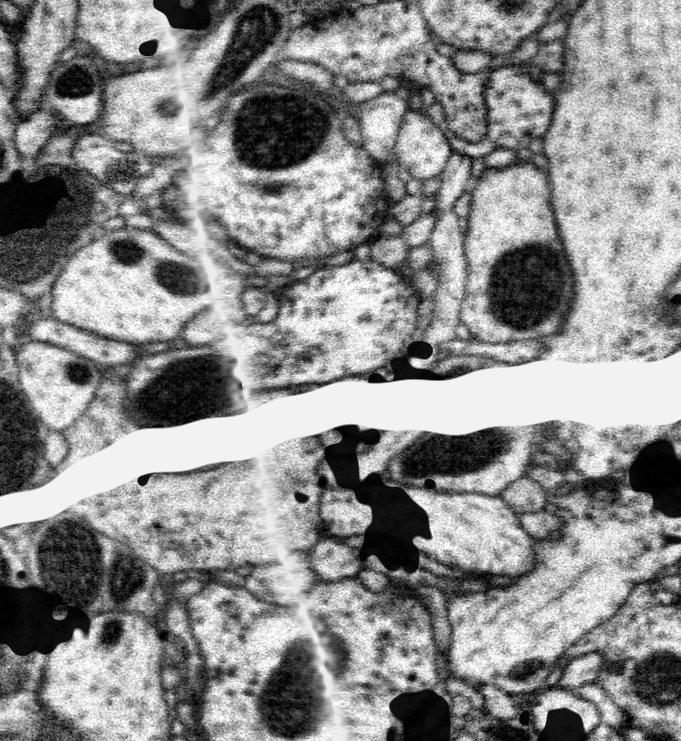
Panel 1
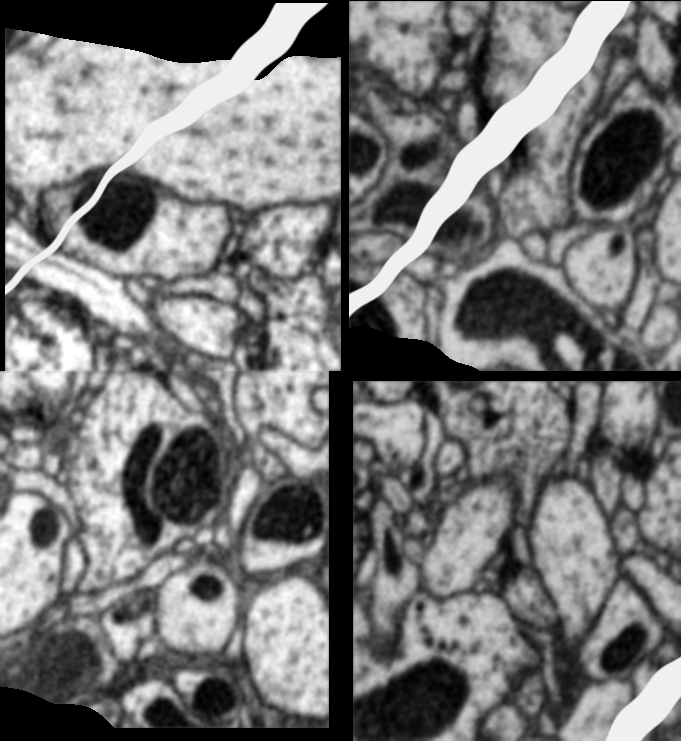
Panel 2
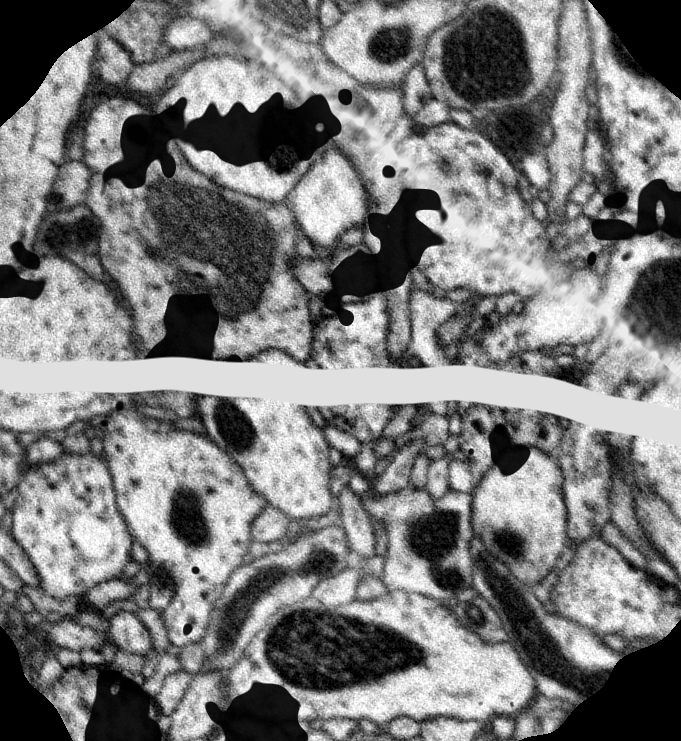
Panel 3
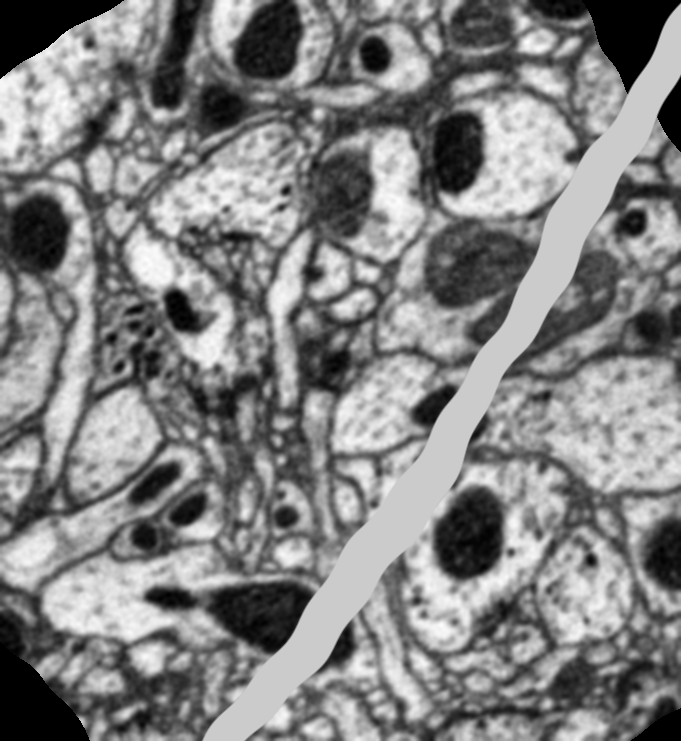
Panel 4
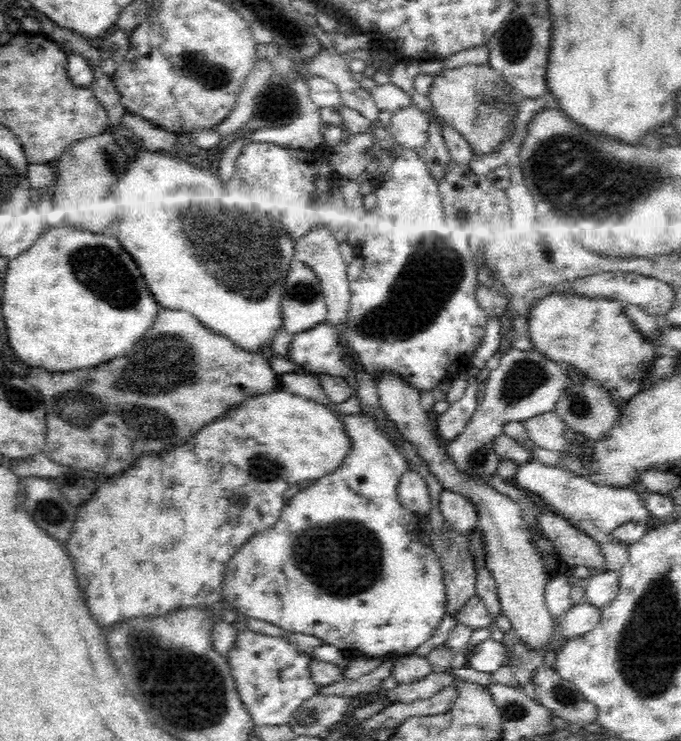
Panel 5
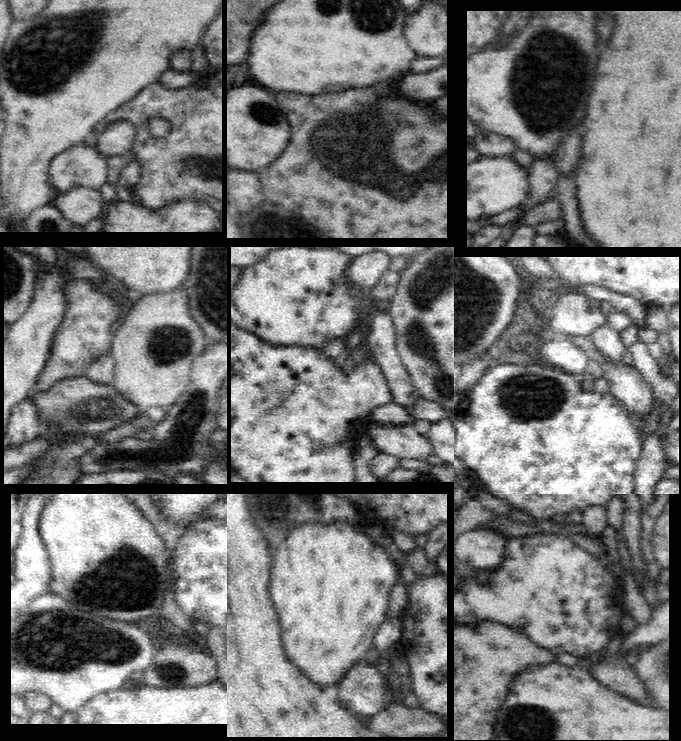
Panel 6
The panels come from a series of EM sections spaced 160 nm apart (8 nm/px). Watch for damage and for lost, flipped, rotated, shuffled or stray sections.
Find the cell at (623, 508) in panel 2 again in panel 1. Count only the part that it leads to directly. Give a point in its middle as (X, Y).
(525, 496)

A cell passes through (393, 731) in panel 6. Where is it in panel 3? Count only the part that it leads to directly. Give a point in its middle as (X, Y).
(2, 544)

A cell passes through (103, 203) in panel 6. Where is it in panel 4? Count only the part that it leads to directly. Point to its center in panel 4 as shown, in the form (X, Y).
(360, 736)

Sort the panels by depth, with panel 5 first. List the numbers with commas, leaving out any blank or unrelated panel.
5, 4, 3, 6, 1, 2

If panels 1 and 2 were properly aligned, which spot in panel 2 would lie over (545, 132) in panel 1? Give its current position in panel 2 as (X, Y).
(257, 222)

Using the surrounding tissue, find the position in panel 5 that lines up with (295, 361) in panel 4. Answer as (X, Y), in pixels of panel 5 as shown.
(371, 359)

